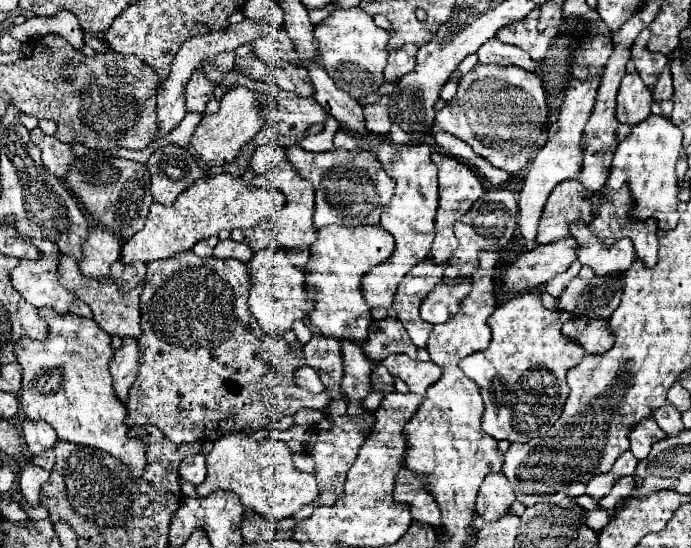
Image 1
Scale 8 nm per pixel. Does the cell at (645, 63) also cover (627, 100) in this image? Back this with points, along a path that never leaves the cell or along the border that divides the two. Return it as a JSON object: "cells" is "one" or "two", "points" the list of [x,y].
{"cells":"two","points":[[631,59],[633,60],[636,70],[639,72],[640,78],[642,78],[642,82],[644,82],[644,84],[652,91]]}

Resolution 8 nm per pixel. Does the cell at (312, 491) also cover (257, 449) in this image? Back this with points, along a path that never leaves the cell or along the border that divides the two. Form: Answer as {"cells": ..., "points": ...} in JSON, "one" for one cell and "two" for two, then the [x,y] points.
{"cells":"one","points":[[303,485],[286,461],[267,460]]}

